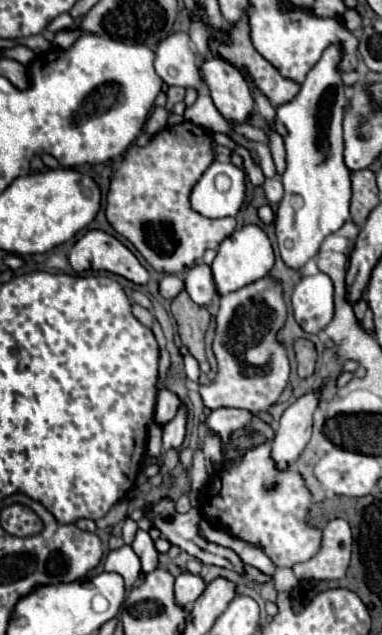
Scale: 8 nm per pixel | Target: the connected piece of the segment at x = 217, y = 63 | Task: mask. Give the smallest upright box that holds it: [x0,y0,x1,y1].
[201,55,253,123]

